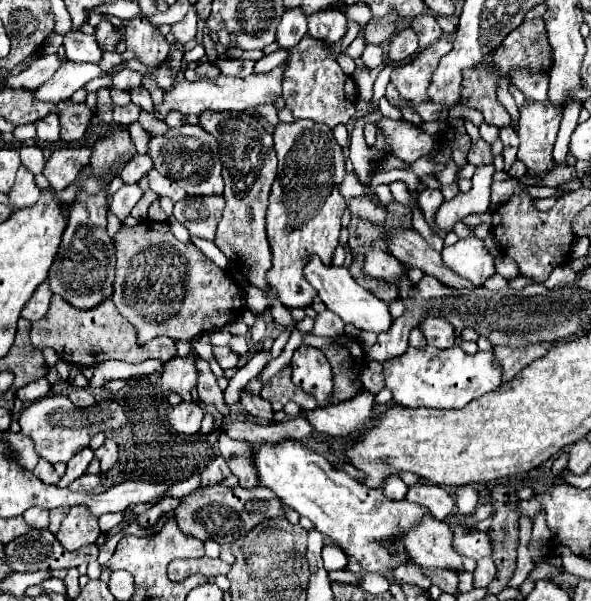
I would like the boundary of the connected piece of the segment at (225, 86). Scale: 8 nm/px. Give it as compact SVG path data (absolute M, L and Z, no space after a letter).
M281 62L275 70L265 72L265 74L251 74L247 78L233 78L233 76L219 76L215 80L197 80L197 82L175 82L171 92L165 92L165 102L157 108L159 118L165 116L167 110L179 110L183 114L195 114L199 116L203 110L247 110L253 112L261 104L275 104L281 98L281 78L287 68L287 62Z

